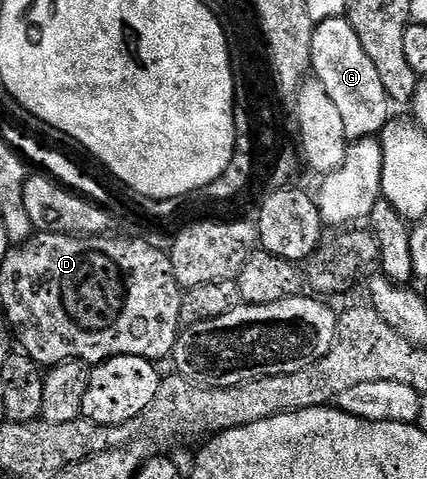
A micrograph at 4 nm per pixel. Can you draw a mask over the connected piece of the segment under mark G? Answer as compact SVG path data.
M347 17L331 19L315 24L312 32L311 74L330 93L330 101L338 107L342 125L346 125L346 139L370 139L379 136L390 118L390 100L382 80L378 77L377 66L370 61L369 54L362 49L354 25Z

